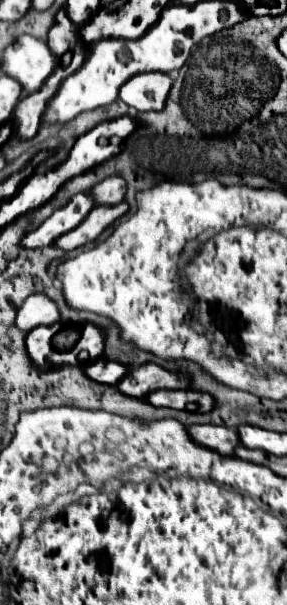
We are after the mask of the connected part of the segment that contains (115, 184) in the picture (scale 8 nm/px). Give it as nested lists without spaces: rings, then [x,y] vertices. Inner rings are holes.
[[[113,175],[109,179],[103,179],[95,187],[87,191],[87,195],[97,203],[97,205],[117,205],[125,197],[125,181],[119,175]]]

